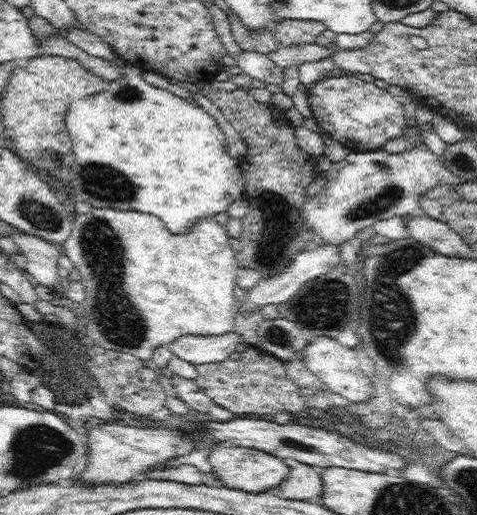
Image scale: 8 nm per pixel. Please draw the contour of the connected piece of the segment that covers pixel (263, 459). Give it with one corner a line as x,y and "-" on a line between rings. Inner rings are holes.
215,445
211,447
208,461
212,466
212,472
227,488
242,490
243,492
267,492
273,486
279,486
289,474
290,468
284,460
267,454
256,448
243,448
242,446

